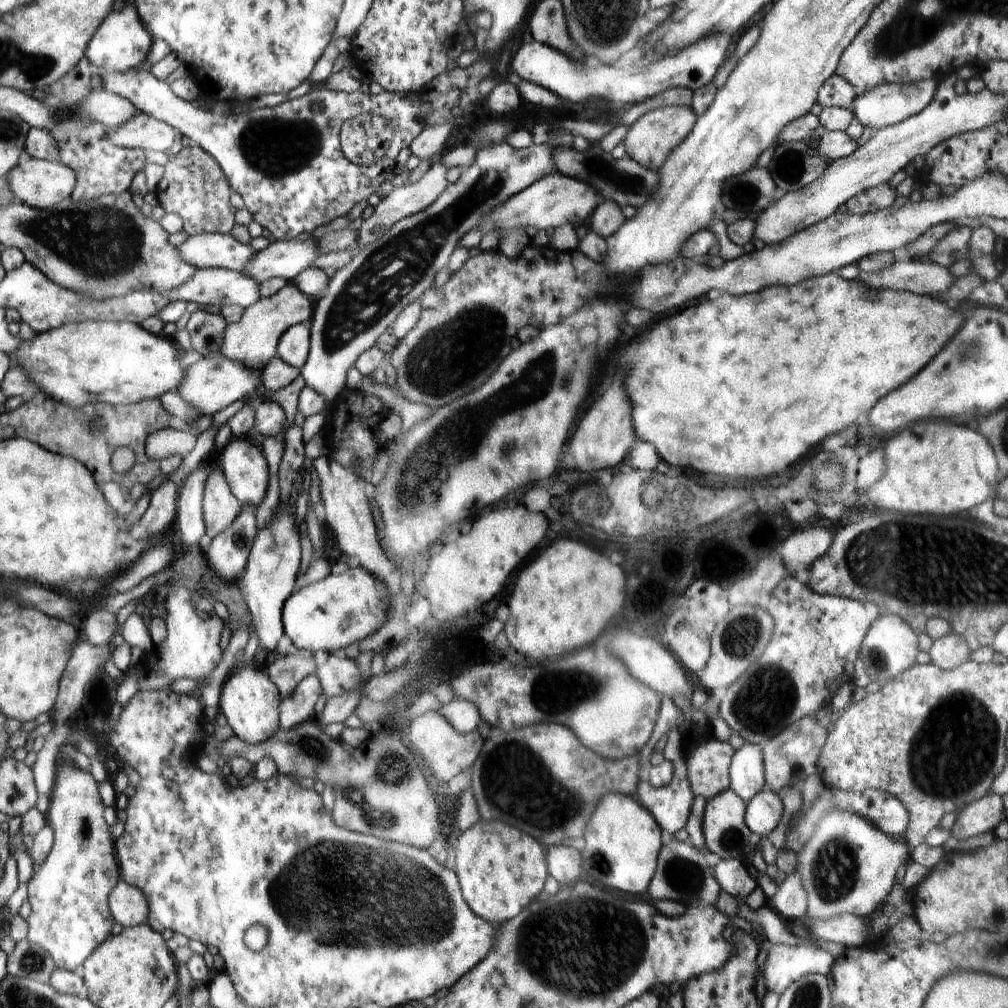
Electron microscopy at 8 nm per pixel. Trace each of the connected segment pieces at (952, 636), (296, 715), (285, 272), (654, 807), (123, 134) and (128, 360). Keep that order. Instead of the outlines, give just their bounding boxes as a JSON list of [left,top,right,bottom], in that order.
[[929,632,971,670],[279,673,323,730],[244,236,320,283],[636,725,695,836],[107,112,180,152],[12,321,185,408]]

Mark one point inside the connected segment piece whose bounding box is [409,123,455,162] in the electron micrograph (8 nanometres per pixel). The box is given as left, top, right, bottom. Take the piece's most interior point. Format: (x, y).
(430, 143)

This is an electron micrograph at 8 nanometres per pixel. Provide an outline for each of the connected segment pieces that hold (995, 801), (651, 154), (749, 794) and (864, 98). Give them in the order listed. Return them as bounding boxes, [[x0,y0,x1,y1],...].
[[950,792,1004,840],[624,105,694,170],[729,742,766,803],[852,79,937,130]]

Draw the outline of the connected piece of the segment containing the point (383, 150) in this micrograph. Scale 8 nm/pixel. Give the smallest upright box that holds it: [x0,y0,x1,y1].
[339,113,393,167]

